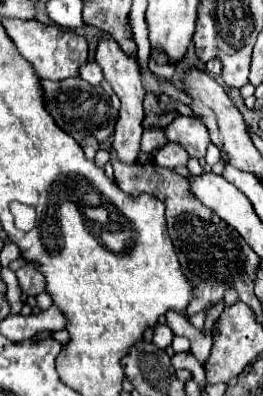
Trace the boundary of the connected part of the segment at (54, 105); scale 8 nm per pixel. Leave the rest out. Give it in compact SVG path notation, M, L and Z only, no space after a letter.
M75 77L65 81L43 81L43 89L47 111L53 115L57 125L77 141L83 141L89 135L93 135L97 141L105 141L113 133L119 115L117 109L113 109L105 99L103 87L89 85L87 81Z

